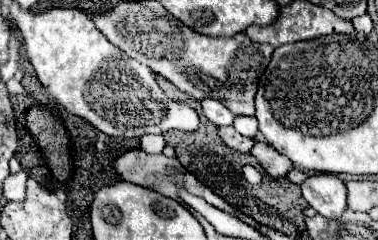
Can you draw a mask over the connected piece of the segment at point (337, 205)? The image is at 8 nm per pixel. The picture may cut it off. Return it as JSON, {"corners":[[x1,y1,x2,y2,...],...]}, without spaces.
{"corners":[[317,173,301,183,303,199,323,217,339,219,347,209,347,189,337,175]]}

